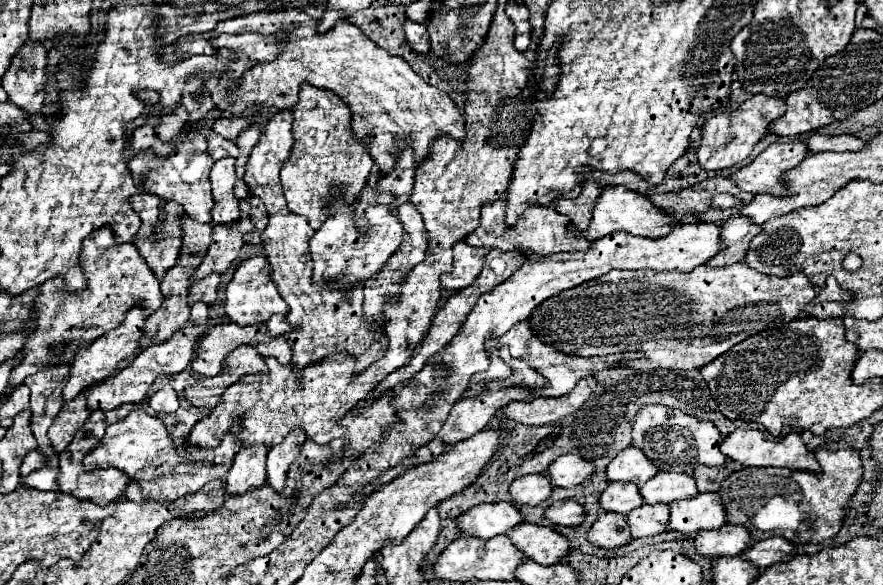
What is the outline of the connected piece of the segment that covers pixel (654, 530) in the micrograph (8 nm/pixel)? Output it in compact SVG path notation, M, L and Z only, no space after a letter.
M643 505L639 509L633 509L629 515L629 529L633 539L637 537L653 537L663 531L667 531L669 521L669 505Z

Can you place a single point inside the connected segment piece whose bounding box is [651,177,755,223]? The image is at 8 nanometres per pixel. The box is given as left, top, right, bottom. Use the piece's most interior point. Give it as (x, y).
(692, 205)

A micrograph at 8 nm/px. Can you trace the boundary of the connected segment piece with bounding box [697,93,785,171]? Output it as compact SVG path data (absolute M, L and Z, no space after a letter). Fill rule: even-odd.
M755 95L739 105L733 113L721 113L717 117L711 117L703 127L703 141L697 149L697 159L701 169L705 171L721 171L727 167L733 167L735 163L747 159L747 155L753 151L755 143L765 135L767 125L785 111L785 99L781 97L767 97L767 95Z

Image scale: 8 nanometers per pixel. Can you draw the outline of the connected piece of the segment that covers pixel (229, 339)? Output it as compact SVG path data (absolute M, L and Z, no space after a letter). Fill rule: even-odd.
M235 323L227 325L215 325L199 339L195 359L191 363L193 371L205 377L219 375L223 371L227 355L239 347L239 345L259 345L259 343L269 343L271 339L265 335L265 327L239 327Z

